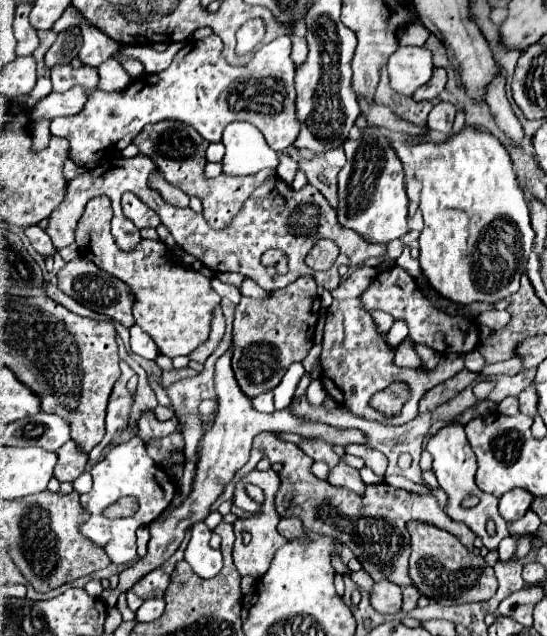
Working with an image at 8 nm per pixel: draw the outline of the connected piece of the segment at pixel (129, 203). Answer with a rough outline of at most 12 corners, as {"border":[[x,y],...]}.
{"border":[[132,192],[122,195],[124,216],[138,230],[158,228],[158,214]]}

